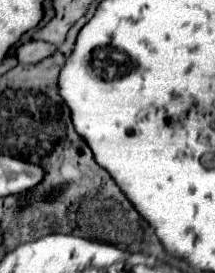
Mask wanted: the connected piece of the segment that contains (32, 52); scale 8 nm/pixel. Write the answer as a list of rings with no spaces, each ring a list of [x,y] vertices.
[[[30,41],[16,49],[16,59],[18,59],[18,63],[38,63],[44,57],[52,55],[54,51],[56,51],[56,47],[46,41]]]

